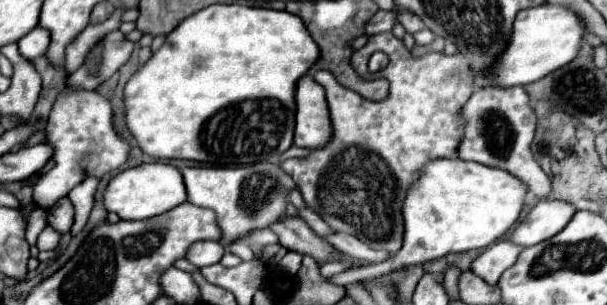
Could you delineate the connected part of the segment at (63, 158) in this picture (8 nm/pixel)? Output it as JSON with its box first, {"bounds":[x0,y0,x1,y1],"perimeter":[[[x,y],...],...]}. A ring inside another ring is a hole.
{"bounds":[33,91,129,207],"perimeter":[[[75,91],[61,93],[57,103],[51,109],[47,127],[45,127],[47,143],[55,149],[53,161],[55,167],[37,181],[33,189],[33,199],[39,207],[53,207],[61,197],[67,197],[69,191],[79,185],[83,179],[95,175],[103,177],[105,173],[117,169],[125,163],[129,155],[129,145],[117,137],[113,129],[113,111],[111,103],[99,93]]]}

